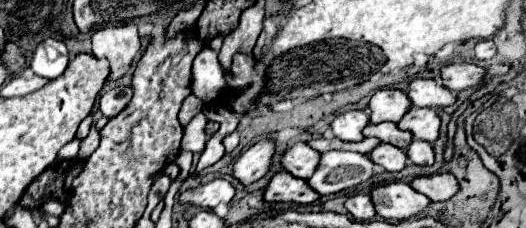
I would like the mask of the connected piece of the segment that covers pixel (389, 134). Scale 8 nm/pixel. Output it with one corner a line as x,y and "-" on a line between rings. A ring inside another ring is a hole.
392,122
368,124
368,128
364,128
364,136
374,136
380,142
388,142
388,144
398,146
398,148
406,148
412,142
412,134
398,130
398,126

